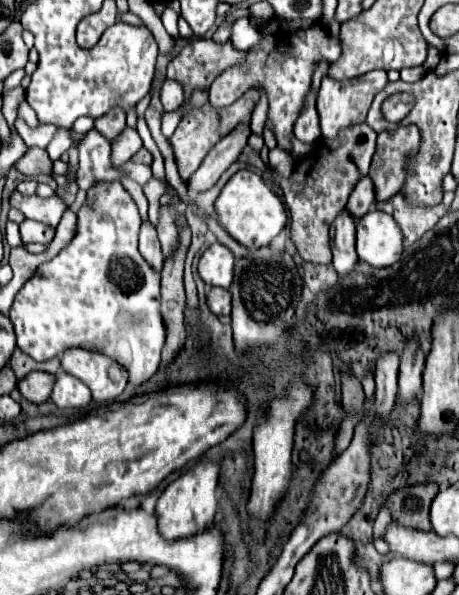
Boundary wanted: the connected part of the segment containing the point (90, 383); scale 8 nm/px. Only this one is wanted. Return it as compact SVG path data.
M70 348L68 352L64 352L62 368L82 380L92 390L92 398L96 402L116 400L128 380L126 370L118 362L100 352L82 348Z

